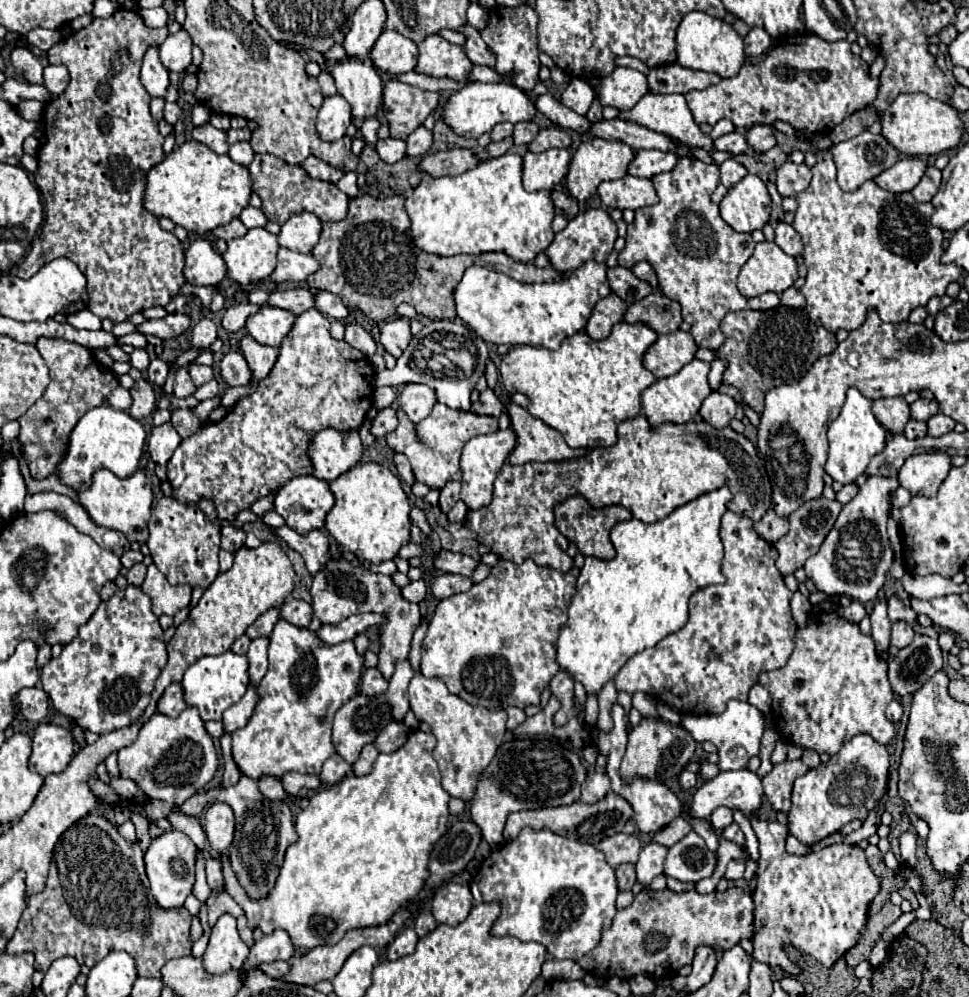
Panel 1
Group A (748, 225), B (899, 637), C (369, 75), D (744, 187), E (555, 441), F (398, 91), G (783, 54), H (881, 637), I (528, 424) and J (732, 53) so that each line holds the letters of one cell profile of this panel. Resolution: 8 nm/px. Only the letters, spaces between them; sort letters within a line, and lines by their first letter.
A D
B
C
E I
F
G
H
J

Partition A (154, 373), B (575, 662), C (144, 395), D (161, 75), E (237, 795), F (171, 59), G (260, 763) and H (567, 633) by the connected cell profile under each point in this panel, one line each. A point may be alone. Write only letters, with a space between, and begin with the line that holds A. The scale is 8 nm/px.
A
B H
C
D
E
F
G

